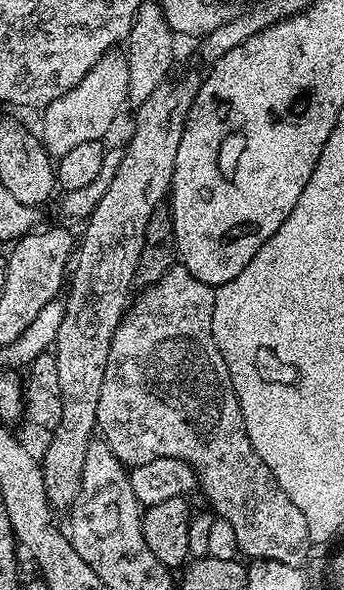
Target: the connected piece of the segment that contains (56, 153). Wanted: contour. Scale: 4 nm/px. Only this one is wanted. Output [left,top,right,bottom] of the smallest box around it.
[39,49,129,157]

